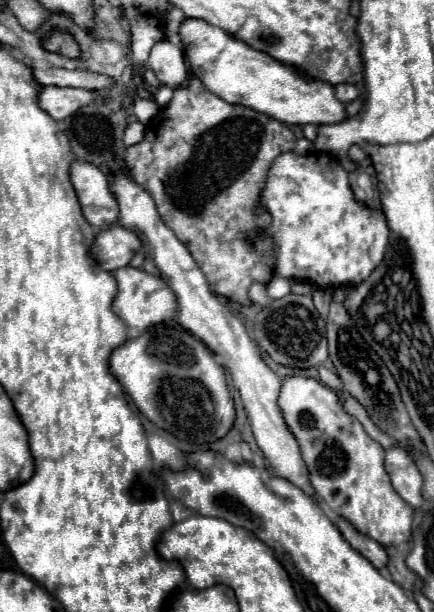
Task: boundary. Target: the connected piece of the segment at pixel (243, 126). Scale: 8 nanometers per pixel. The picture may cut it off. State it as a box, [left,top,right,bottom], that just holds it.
[124,76,294,304]

